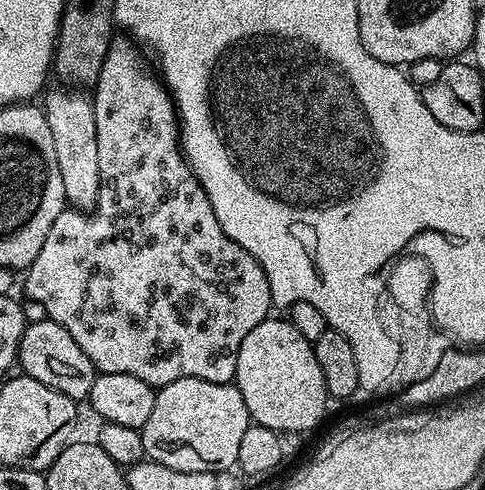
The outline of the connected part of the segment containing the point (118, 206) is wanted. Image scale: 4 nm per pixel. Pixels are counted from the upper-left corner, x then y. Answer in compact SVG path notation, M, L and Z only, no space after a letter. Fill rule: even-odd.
M111 40L110 50L104 59L104 67L98 76L98 84L92 89L96 115L96 151L100 158L98 202L94 204L91 213L67 207L60 215L56 215L56 223L52 223L52 231L48 231L48 239L44 239L40 256L34 260L36 270L38 269L38 278L35 279L34 289L28 297L29 300L44 306L49 320L57 322L72 335L80 345L80 349L88 355L88 359L91 359L97 372L134 375L136 378L144 379L156 389L168 383L176 383L176 379L185 377L229 385L234 381L240 343L244 343L244 338L248 336L248 331L252 331L252 327L256 327L271 316L272 302L268 275L264 275L264 267L260 267L260 263L256 263L256 259L248 255L248 251L244 251L240 243L228 239L224 227L220 227L216 219L216 211L212 211L212 203L204 187L196 179L196 175L190 170L190 164L182 155L178 110L174 107L174 98L170 96L170 90L159 80L153 68L146 69L146 61L141 57L143 54L133 40L118 40Z

